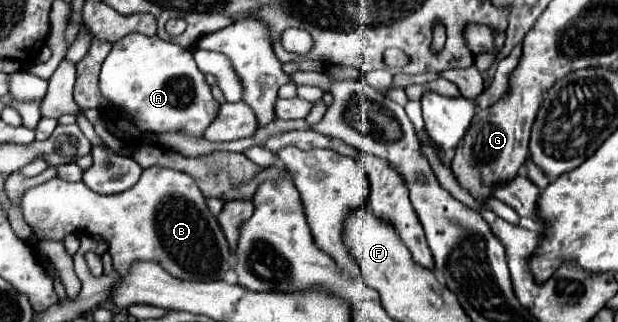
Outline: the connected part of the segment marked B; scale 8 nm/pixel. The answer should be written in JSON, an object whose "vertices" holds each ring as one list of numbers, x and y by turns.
{"vertices":[[148,167,142,171,140,181,116,195,100,195,88,189,82,181,70,183,64,179,50,179,38,187,32,187,22,197,22,211,26,223,32,227,34,235,44,241,64,241,70,233,90,233,100,235,110,243,110,255,114,269,124,275,134,261,154,261,160,263,170,275,178,279,222,279,230,269,230,247,216,221,216,217,206,207,206,197,200,195,196,181,190,175,172,171,166,167]]}

